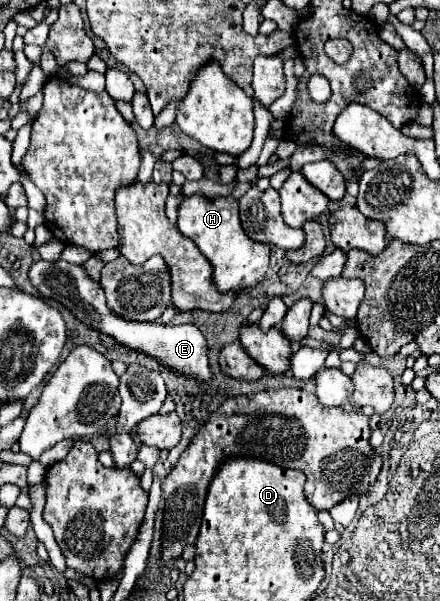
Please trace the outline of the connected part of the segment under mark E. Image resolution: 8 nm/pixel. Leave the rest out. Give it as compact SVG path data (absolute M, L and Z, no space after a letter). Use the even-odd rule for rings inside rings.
M37 260L29 270L29 278L31 278L33 286L45 298L53 298L53 300L61 302L83 324L111 336L121 346L125 346L129 350L135 350L135 352L143 352L145 356L149 356L153 360L157 360L159 364L171 368L173 372L177 372L183 378L197 380L197 382L211 382L213 380L213 372L211 372L211 364L209 364L209 356L207 356L207 350L209 350L207 340L205 340L205 336L201 334L201 330L195 324L171 326L171 324L163 324L163 322L123 320L121 316L111 312L111 308L107 306L103 286L99 282L95 282L85 272L83 266L69 264L65 260L57 260L57 262Z

